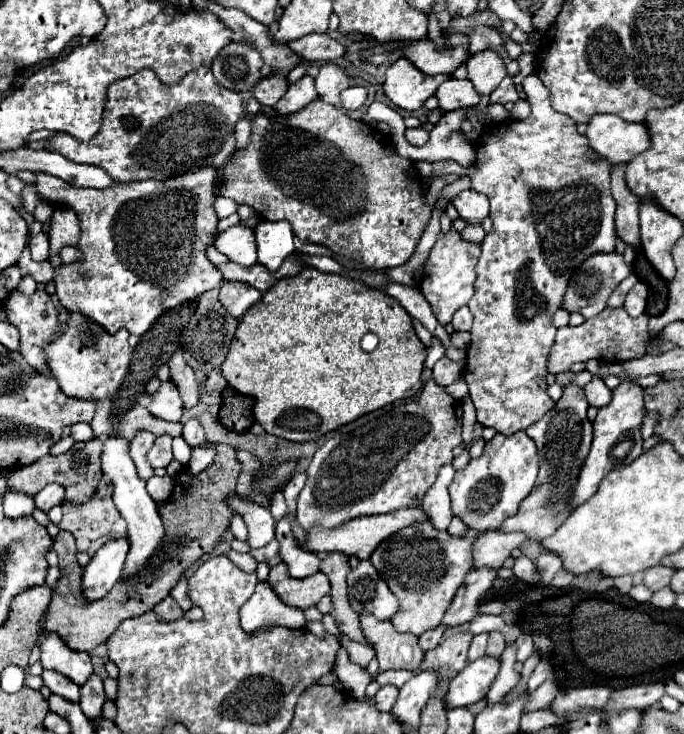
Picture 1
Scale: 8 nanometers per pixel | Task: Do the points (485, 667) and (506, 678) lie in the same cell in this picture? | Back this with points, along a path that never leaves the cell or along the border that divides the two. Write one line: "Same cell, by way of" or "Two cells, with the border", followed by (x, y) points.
Two cells, with the border (485, 698), (488, 693), (488, 688), (490, 688), (490, 686), (493, 684), (493, 681), (495, 680), (497, 673), (499, 672), (500, 660)

